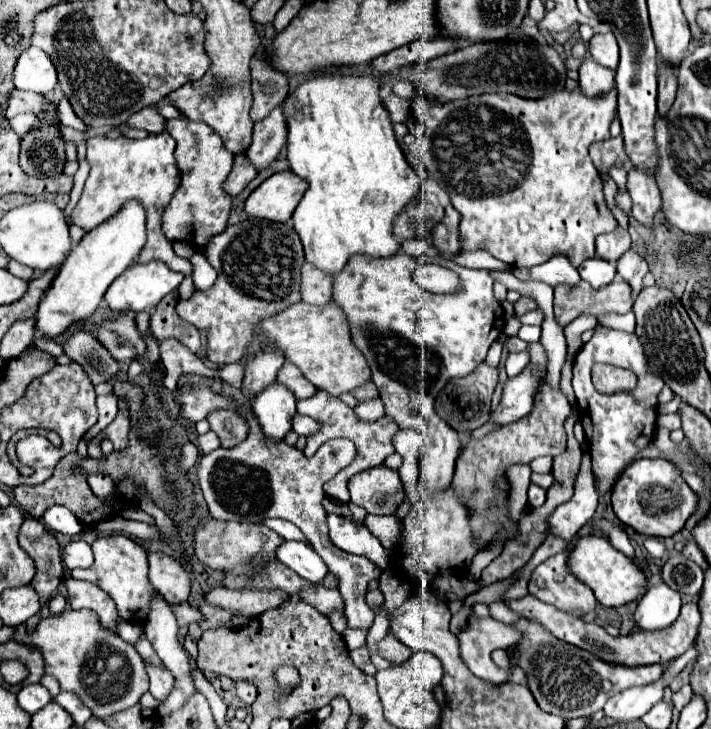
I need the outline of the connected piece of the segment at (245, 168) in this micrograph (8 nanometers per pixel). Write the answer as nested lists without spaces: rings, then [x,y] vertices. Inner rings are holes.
[[[246,154],[242,156],[234,156],[234,168],[228,176],[228,180],[224,182],[224,190],[230,196],[240,194],[240,190],[258,174],[258,170],[250,164],[250,160],[246,160]]]

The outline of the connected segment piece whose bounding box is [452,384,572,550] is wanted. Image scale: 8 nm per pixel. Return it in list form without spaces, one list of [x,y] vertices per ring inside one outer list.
[[[544,384],[534,410],[526,418],[506,424],[498,432],[492,432],[480,440],[470,440],[464,452],[458,456],[452,480],[454,492],[458,492],[462,500],[470,500],[470,508],[474,508],[474,516],[470,516],[470,528],[474,532],[474,540],[478,540],[478,550],[490,550],[496,540],[506,544],[506,540],[516,536],[518,522],[512,522],[508,512],[510,488],[502,484],[502,480],[506,480],[506,470],[512,464],[528,464],[538,456],[562,454],[566,450],[566,432],[562,424],[570,412],[572,406],[566,396]]]

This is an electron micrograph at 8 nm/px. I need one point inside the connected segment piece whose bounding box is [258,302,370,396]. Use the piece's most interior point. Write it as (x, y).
(302, 332)

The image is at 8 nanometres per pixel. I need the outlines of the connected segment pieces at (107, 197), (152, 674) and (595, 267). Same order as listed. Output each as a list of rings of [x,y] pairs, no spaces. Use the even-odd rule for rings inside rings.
[[[168,132],[148,134],[142,140],[130,140],[124,136],[118,136],[114,140],[104,138],[104,136],[90,138],[88,140],[90,176],[88,176],[84,190],[82,190],[82,196],[80,196],[80,200],[74,206],[70,216],[72,216],[72,222],[76,226],[80,226],[88,232],[90,228],[96,228],[106,218],[116,214],[128,198],[138,198],[144,204],[146,216],[148,216],[148,242],[142,248],[138,262],[148,262],[148,260],[156,258],[156,260],[166,262],[172,270],[182,272],[186,278],[176,291],[178,300],[188,300],[194,292],[194,282],[190,276],[190,262],[186,258],[180,258],[174,254],[172,242],[166,240],[162,236],[162,230],[160,230],[162,210],[168,206],[168,202],[174,194],[174,188],[178,188],[178,184],[180,184],[180,172],[176,166],[174,148],[176,148],[176,142]]]
[[[144,662],[144,666],[150,678],[150,694],[162,704],[166,696],[170,696],[170,692],[174,690],[174,676],[164,666],[152,666],[148,662]]]
[[[596,256],[592,260],[586,260],[586,264],[582,264],[582,268],[578,268],[578,272],[580,272],[582,280],[590,282],[592,288],[602,288],[614,280],[616,266]]]

